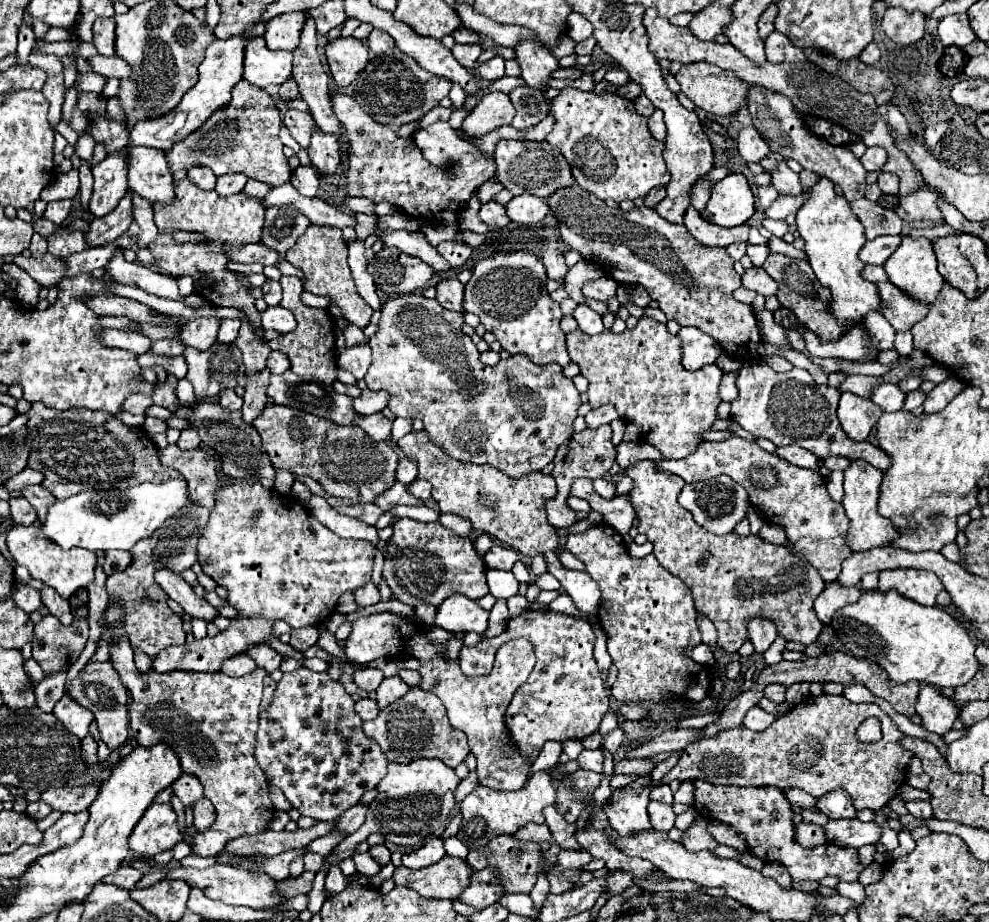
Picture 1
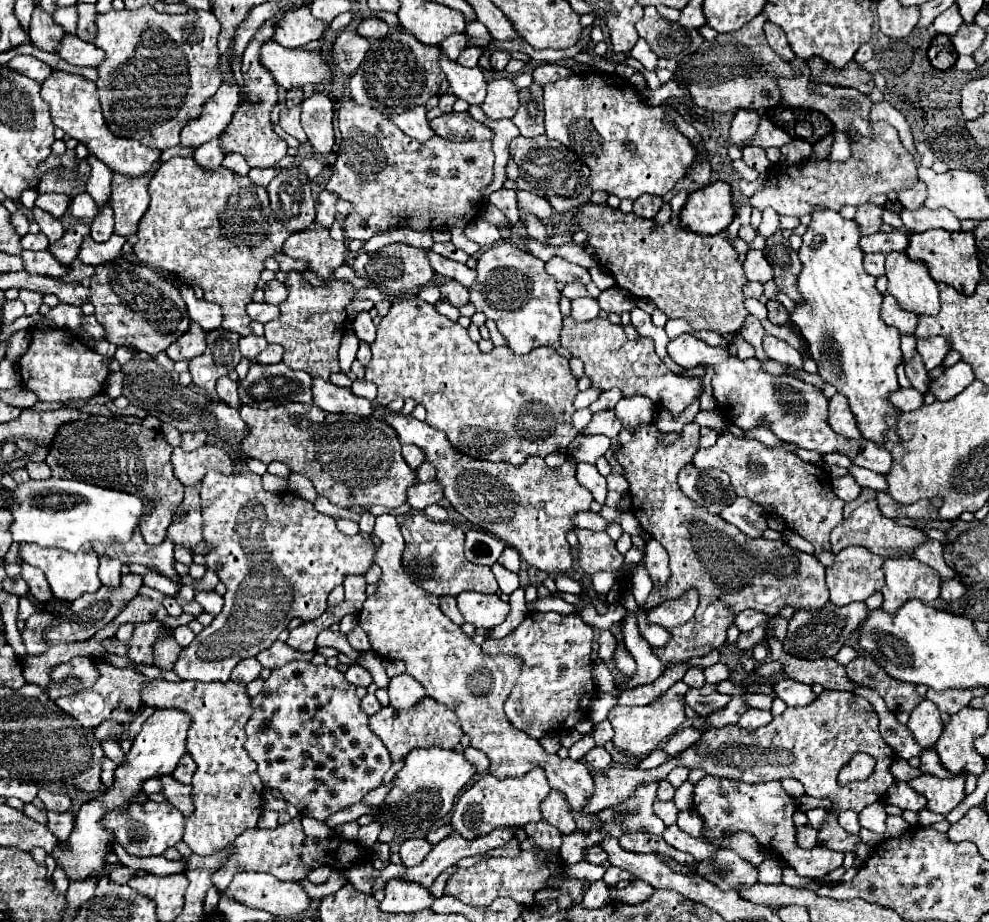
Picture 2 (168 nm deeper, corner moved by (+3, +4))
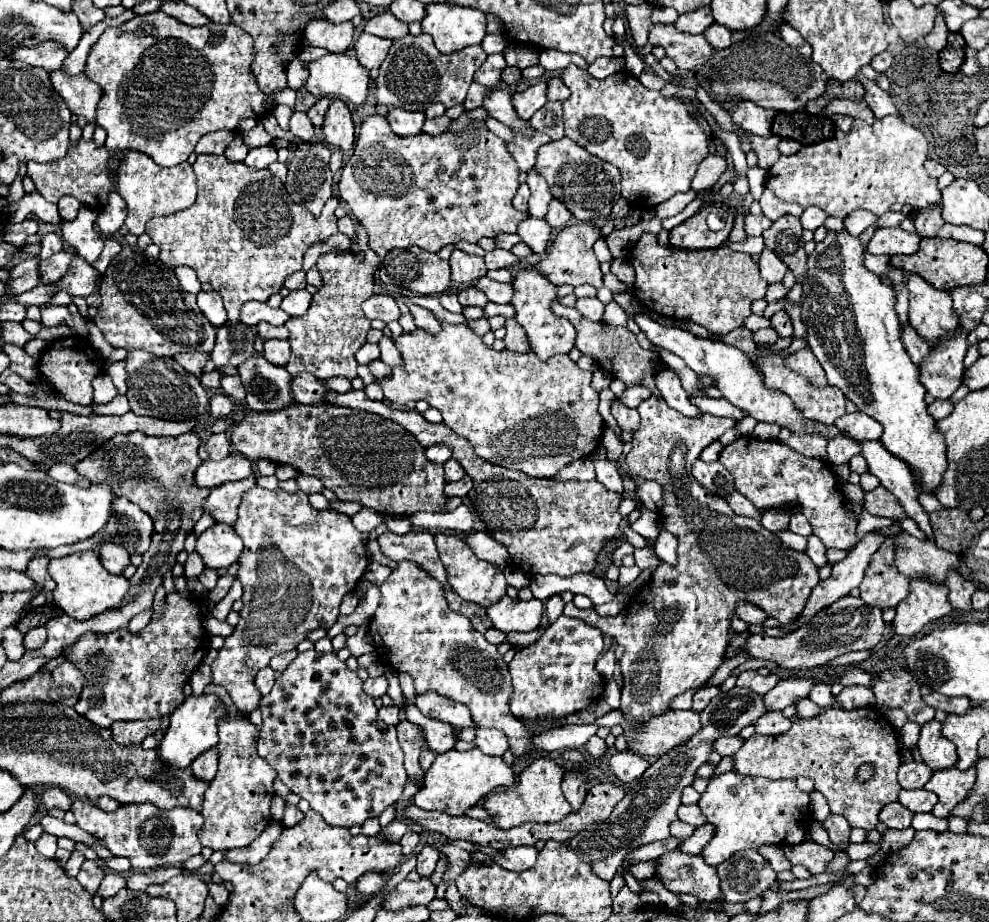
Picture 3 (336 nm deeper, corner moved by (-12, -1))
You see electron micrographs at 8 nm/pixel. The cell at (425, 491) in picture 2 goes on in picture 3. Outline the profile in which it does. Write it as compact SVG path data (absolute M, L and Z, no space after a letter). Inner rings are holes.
M464 476L464 478L460 478L460 480L456 480L456 482L448 482L446 484L446 488L444 488L444 492L452 498L452 496L466 496L470 490L472 490L472 486L474 486L474 482L472 482L472 478L468 478L468 476Z

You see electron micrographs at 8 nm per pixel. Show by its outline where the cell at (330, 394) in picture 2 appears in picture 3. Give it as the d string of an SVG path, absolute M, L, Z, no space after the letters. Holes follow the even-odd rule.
M298 374L292 378L292 398L300 404L322 404L328 388L312 374Z

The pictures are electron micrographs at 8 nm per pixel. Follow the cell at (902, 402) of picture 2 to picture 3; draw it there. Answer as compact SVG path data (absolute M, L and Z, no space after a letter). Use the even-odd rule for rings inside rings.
M934 400L934 402L928 406L930 416L932 416L932 418L936 418L936 420L946 418L952 410L954 410L954 404L952 404L950 400Z

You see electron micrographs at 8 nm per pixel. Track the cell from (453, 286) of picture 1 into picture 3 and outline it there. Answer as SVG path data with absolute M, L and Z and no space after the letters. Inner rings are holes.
M468 286L458 294L458 302L462 306L480 306L480 308L484 308L488 304L488 298L482 290L478 290L474 286Z

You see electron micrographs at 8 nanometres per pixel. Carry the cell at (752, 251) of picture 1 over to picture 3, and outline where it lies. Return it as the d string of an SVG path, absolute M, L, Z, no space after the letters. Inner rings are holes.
M748 214L744 218L744 230L746 230L748 236L762 236L762 232L766 228L770 228L770 226L772 226L772 222L766 216L752 216L752 214Z

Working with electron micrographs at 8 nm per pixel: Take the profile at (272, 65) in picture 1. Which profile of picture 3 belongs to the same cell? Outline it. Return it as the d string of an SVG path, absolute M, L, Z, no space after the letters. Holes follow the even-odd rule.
M326 54L308 64L310 78L306 90L314 96L336 96L360 106L368 98L370 72L360 66L356 56Z

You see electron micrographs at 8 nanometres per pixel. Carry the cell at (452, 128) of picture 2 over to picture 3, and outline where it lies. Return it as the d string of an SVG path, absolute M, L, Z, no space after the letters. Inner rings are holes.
M440 116L440 118L432 118L432 120L426 120L424 126L422 126L422 132L426 134L432 134L432 136L438 136L446 130L446 126L450 124L450 118L448 116Z

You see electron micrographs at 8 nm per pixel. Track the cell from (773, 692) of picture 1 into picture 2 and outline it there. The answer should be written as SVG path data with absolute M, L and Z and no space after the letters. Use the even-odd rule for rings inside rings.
M781 679L781 681L773 683L773 695L783 699L789 707L805 707L805 705L813 703L813 699L815 699L809 685L797 683L793 679Z

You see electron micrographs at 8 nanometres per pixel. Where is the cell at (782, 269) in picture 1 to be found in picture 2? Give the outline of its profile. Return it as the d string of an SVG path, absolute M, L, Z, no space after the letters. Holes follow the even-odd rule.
M777 233L777 235L773 235L773 237L767 239L767 245L765 245L763 253L765 253L769 265L773 267L773 281L777 285L777 289L781 293L785 293L789 299L793 299L795 303L805 303L805 301L801 301L801 293L797 291L797 277L801 273L801 261L797 259L797 251L791 249L789 241L785 237L781 237L781 233Z

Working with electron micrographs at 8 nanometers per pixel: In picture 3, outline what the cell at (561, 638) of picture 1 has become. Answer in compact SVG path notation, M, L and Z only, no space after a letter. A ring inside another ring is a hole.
M560 616L556 622L548 626L548 630L540 636L538 642L518 650L508 664L510 676L512 676L512 696L510 696L510 712L516 718L526 718L540 722L542 718L564 718L568 714L574 714L576 710L582 710L596 702L600 694L604 692L604 680L596 672L596 660L604 650L604 636L598 628L592 628L584 620Z

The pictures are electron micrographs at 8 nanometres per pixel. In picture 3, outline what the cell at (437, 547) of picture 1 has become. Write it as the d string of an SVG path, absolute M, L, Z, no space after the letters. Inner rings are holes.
M436 534L434 538L436 538L438 552L440 552L440 560L446 566L448 582L454 588L454 592L460 594L460 598L488 608L488 606L496 604L506 594L506 578L504 578L504 574L498 572L492 564L476 558L474 552L464 544L462 538L446 536L446 534Z

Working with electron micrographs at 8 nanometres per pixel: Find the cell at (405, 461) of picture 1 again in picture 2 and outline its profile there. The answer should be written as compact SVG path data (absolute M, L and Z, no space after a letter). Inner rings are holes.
M403 445L403 457L405 457L405 463L411 469L417 469L425 461L423 451L419 447L415 447L415 445Z

